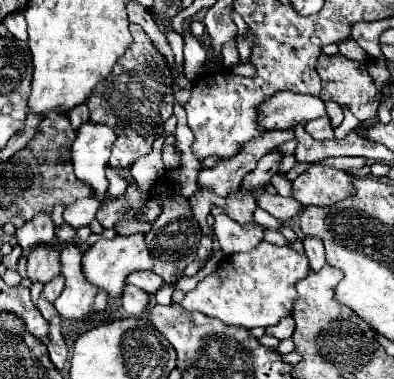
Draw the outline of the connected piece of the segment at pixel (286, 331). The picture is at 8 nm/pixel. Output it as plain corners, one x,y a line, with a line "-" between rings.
283,318
281,324
275,324
275,326
267,326
265,328
265,334
267,336
275,336
277,340
285,340
285,338
291,338
293,336
293,330
295,330
295,322
293,318

